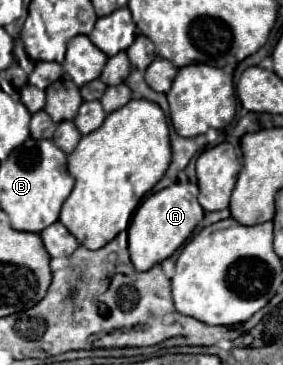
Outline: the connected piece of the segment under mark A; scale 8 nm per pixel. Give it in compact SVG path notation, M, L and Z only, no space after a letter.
M192 182L184 184L172 184L160 192L150 194L136 210L131 219L127 231L128 256L136 270L150 270L152 266L160 264L168 256L172 256L186 238L196 230L196 226L202 222L204 210L198 204L198 186Z

